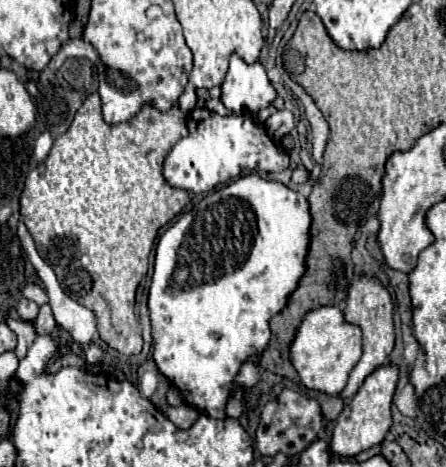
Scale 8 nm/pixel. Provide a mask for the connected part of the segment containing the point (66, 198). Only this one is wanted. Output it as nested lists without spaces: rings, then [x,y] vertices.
[[[90,94],[78,108],[70,128],[54,140],[46,160],[28,174],[20,196],[22,220],[32,234],[40,256],[52,266],[64,292],[96,314],[100,338],[126,356],[140,354],[142,350],[142,332],[134,310],[136,288],[148,272],[148,254],[158,230],[190,203],[186,190],[172,188],[162,176],[166,154],[180,138],[188,135],[186,121],[187,115],[174,106],[168,112],[142,108],[126,122],[106,124],[102,118],[100,96]]]

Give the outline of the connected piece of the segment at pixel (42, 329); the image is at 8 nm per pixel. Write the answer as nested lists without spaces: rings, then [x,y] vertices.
[[[42,304],[42,306],[40,306],[40,314],[38,314],[34,326],[36,326],[36,332],[38,332],[38,334],[50,334],[50,332],[56,328],[56,322],[54,322],[50,304]]]

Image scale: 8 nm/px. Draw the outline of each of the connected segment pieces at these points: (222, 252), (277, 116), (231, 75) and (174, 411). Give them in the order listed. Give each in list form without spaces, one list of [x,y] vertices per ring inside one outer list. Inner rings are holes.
[[[252,172],[246,176],[240,176],[238,180],[226,184],[224,188],[210,192],[204,200],[200,200],[200,204],[194,208],[194,212],[186,212],[178,218],[178,222],[174,226],[170,226],[158,246],[156,246],[156,264],[154,264],[154,280],[150,286],[150,298],[148,298],[148,308],[152,310],[152,334],[154,334],[154,352],[152,358],[158,366],[158,370],[170,380],[172,386],[176,386],[180,392],[184,392],[186,404],[196,406],[202,414],[210,414],[212,418],[224,418],[224,406],[228,396],[234,392],[234,376],[240,370],[242,362],[248,360],[250,356],[256,356],[258,352],[262,352],[270,340],[270,328],[268,328],[268,320],[280,312],[286,306],[288,294],[298,286],[298,280],[304,272],[304,258],[306,258],[306,250],[308,250],[308,234],[310,230],[310,212],[308,212],[308,200],[296,192],[290,190],[288,186],[284,186],[282,182],[276,180],[268,180],[262,178],[260,174]]]
[[[278,110],[266,120],[266,130],[276,142],[280,142],[280,138],[286,136],[294,126],[296,126],[296,120],[290,110]]]
[[[238,54],[230,56],[230,66],[228,66],[226,78],[222,82],[222,96],[220,96],[220,100],[224,102],[224,106],[228,110],[234,110],[234,112],[240,112],[244,108],[260,110],[260,108],[270,106],[274,102],[274,98],[276,98],[276,90],[274,90],[272,82],[268,80],[266,70],[264,70],[264,66],[260,62],[246,64]]]
[[[186,404],[184,406],[176,406],[176,408],[170,406],[170,408],[166,408],[164,414],[166,414],[166,418],[170,422],[174,422],[182,430],[188,430],[196,422],[196,418],[198,418],[198,414],[194,410],[190,410]]]

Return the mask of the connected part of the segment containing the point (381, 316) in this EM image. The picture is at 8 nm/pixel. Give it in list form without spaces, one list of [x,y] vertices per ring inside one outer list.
[[[360,278],[354,280],[346,298],[346,308],[344,308],[344,320],[348,324],[354,324],[362,330],[362,358],[358,360],[358,364],[354,366],[354,370],[350,372],[348,384],[346,388],[338,394],[342,400],[352,398],[358,388],[362,386],[362,382],[366,380],[368,374],[372,374],[378,366],[386,364],[392,348],[394,348],[394,322],[392,322],[392,300],[388,290],[378,284],[376,280],[368,280],[368,278]]]

